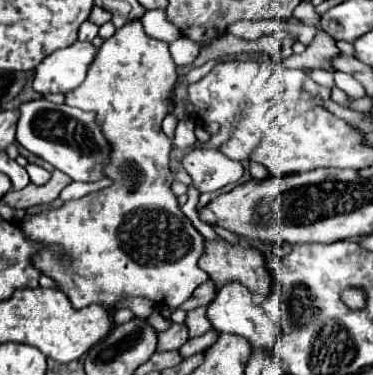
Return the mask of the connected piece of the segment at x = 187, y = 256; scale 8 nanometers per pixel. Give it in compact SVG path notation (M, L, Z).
M133 20L115 30L115 34L103 42L95 62L87 72L85 82L65 94L65 102L69 106L97 114L97 122L101 122L101 128L113 148L111 164L105 166L105 174L115 182L113 186L91 192L85 198L65 202L57 210L25 216L21 228L27 238L37 242L57 242L61 248L65 248L65 252L71 254L71 264L49 254L49 250L39 252L33 262L39 270L43 270L43 274L57 280L59 288L69 296L75 308L101 304L105 310L111 310L121 298L129 296L143 296L153 300L157 306L179 308L193 294L193 290L207 280L207 274L197 266L205 240L185 218L175 194L165 182L169 174L171 140L163 134L161 120L169 112L165 100L175 80L177 72L169 54L169 44L147 36L141 20Z

